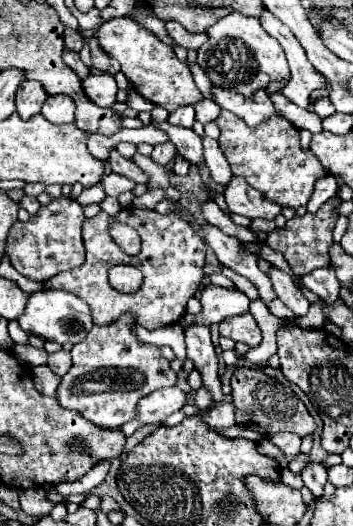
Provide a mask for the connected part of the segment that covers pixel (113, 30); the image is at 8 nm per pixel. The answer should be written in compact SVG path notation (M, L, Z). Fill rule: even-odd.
M115 17L115 19L101 23L95 31L95 37L97 37L99 47L109 57L119 61L121 71L125 73L125 77L129 79L133 89L137 89L147 101L151 101L167 111L175 111L177 107L193 105L203 99L203 95L199 93L199 89L193 81L193 75L191 75L187 63L181 63L175 57L173 49L169 45L165 45L163 41L159 41L151 31L141 29L133 21L133 17Z

